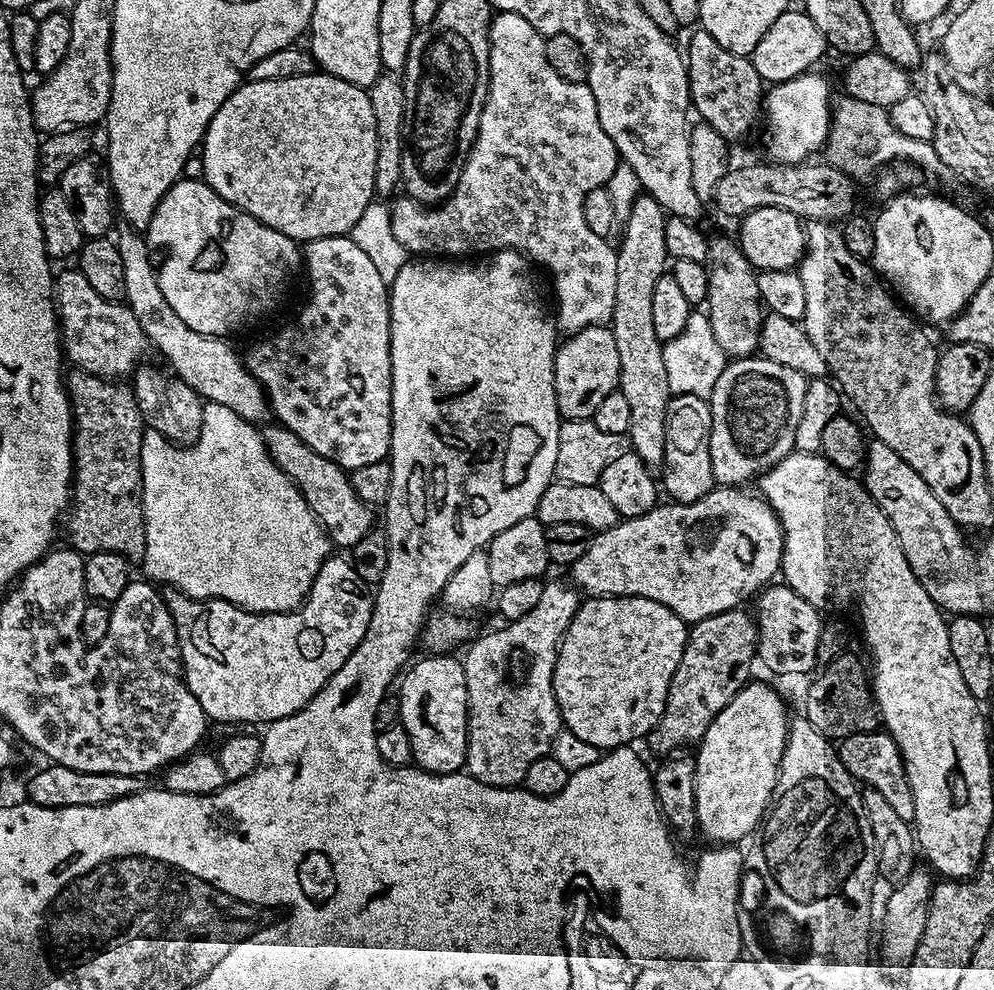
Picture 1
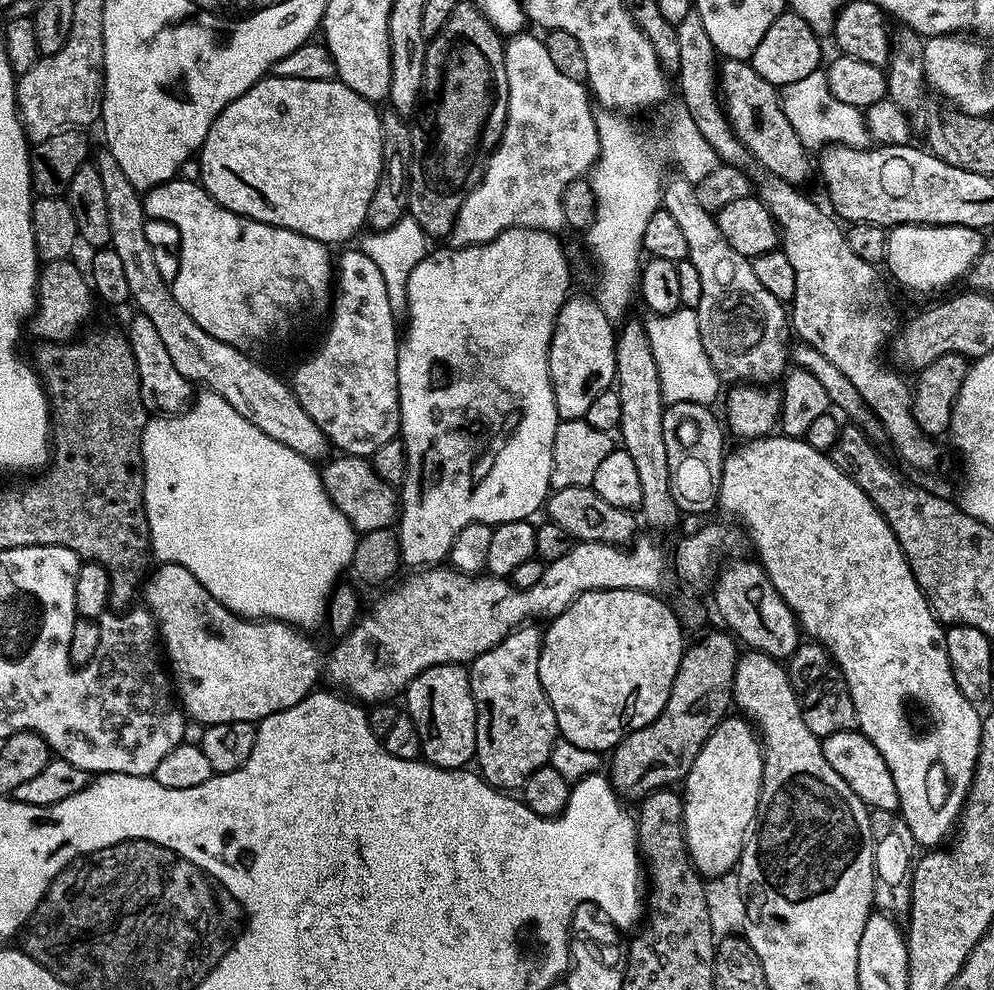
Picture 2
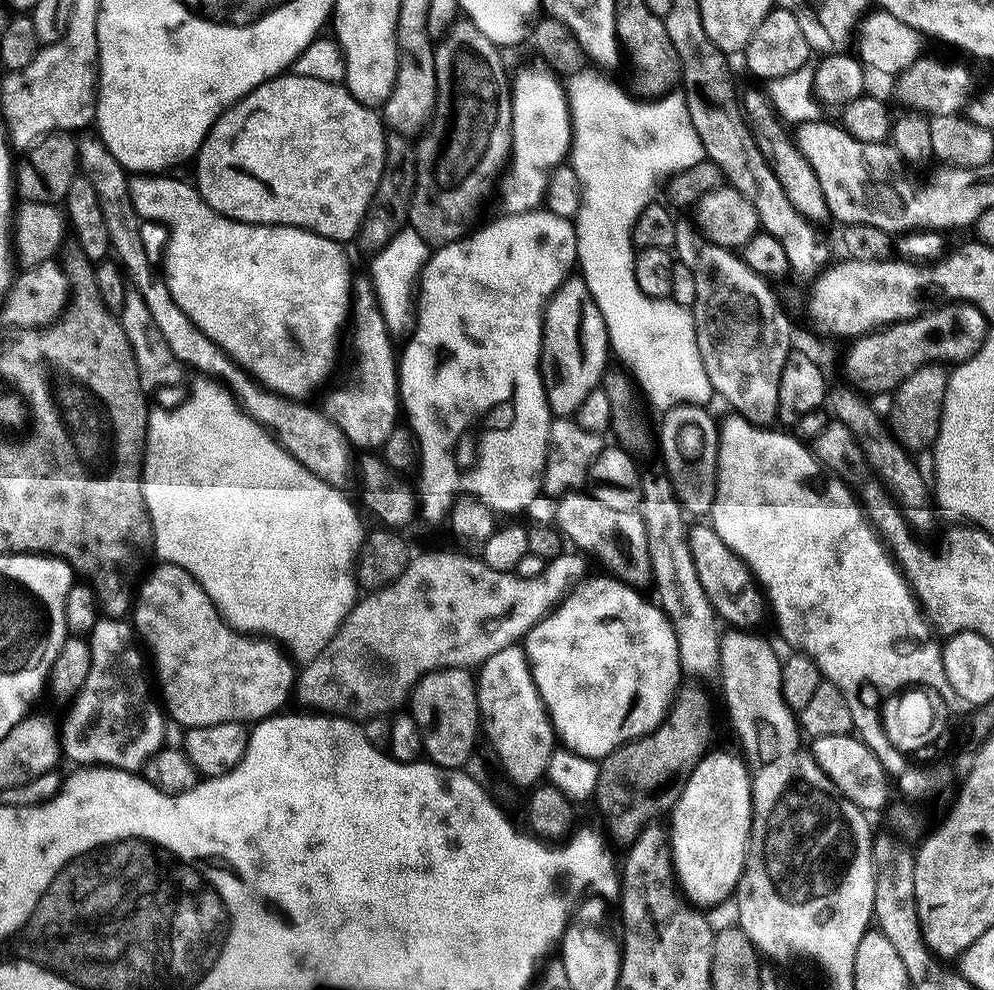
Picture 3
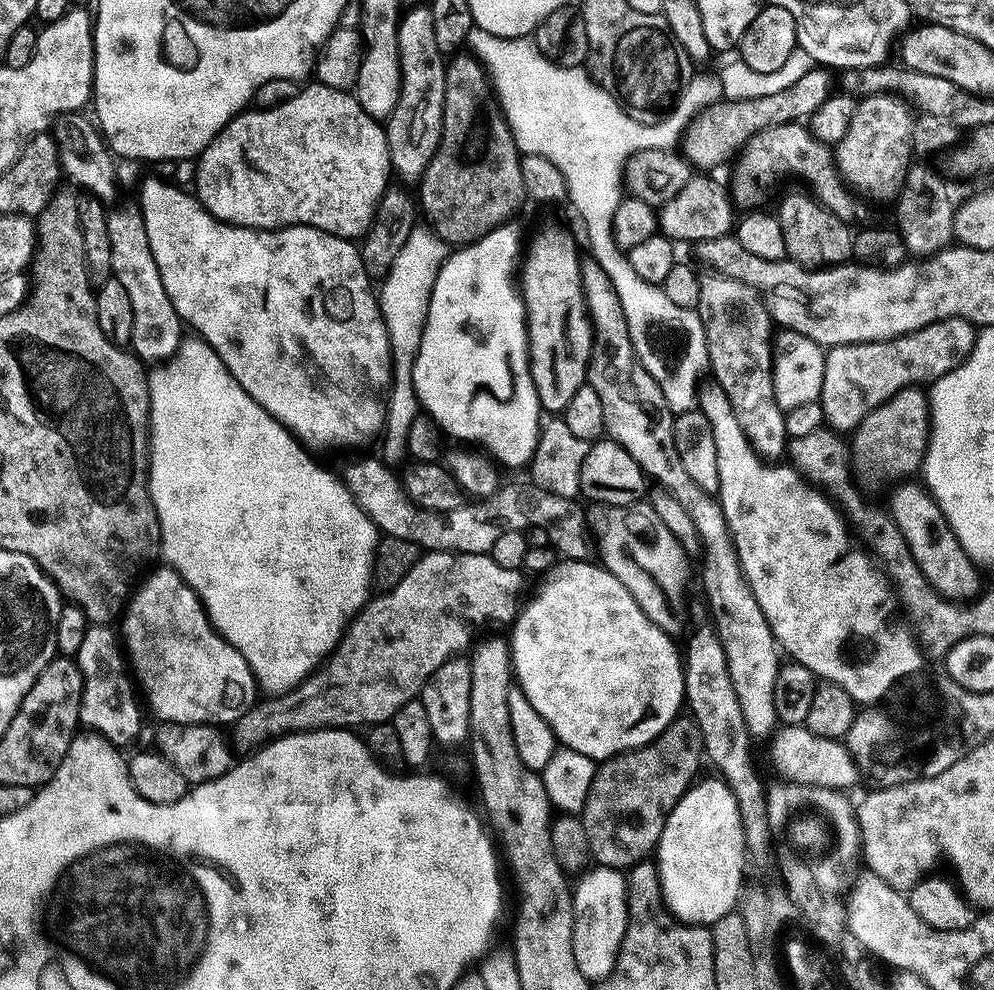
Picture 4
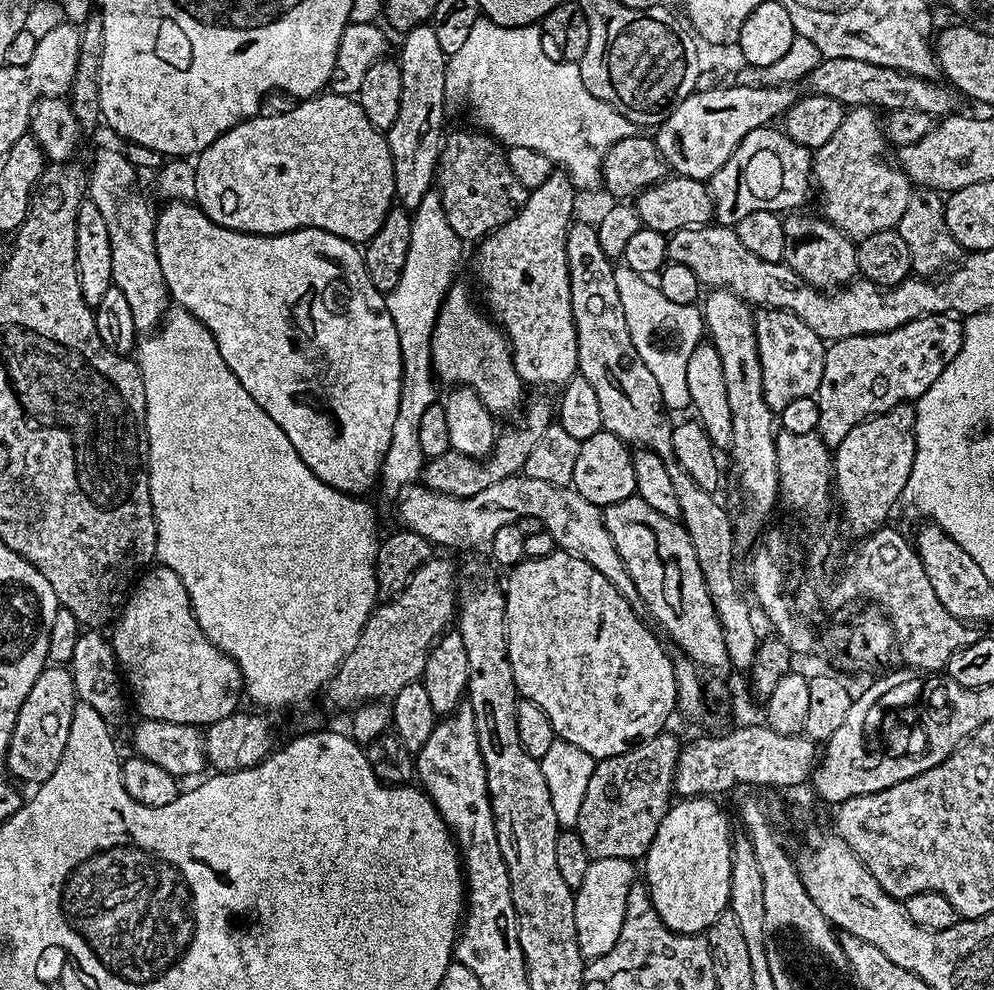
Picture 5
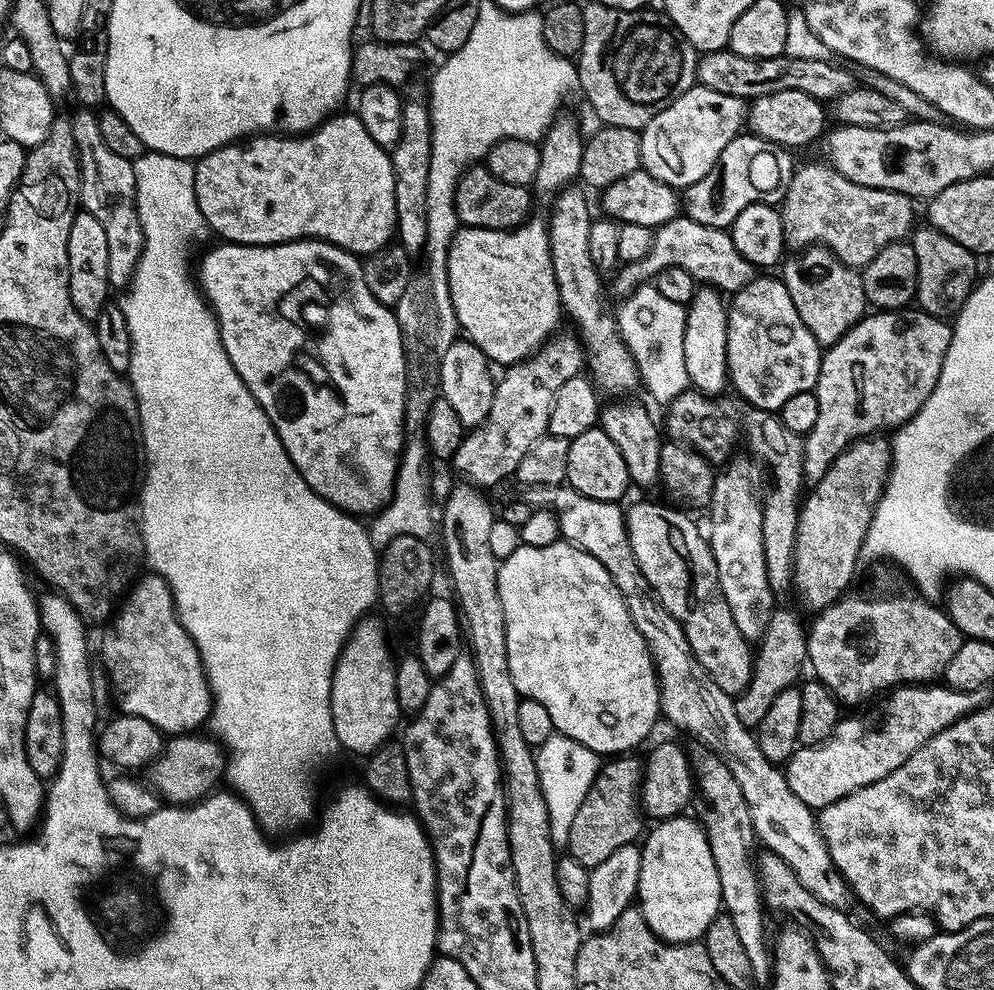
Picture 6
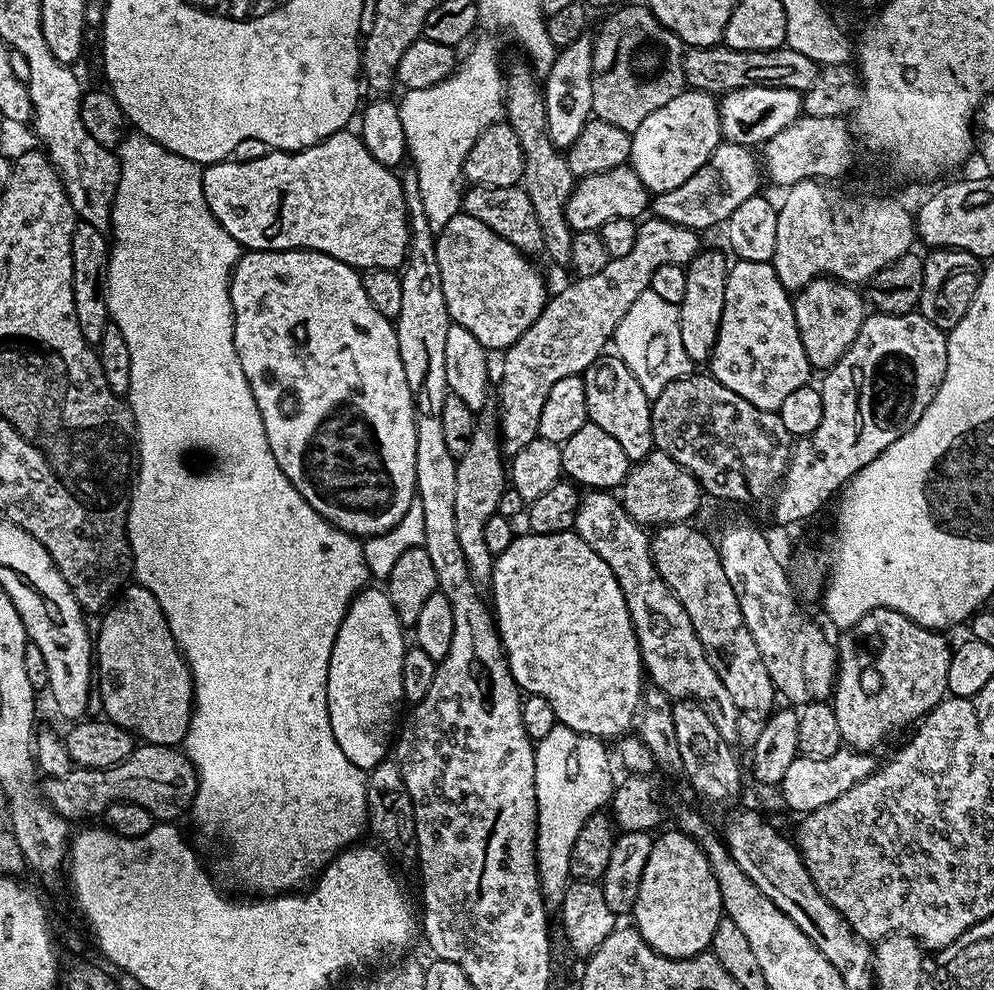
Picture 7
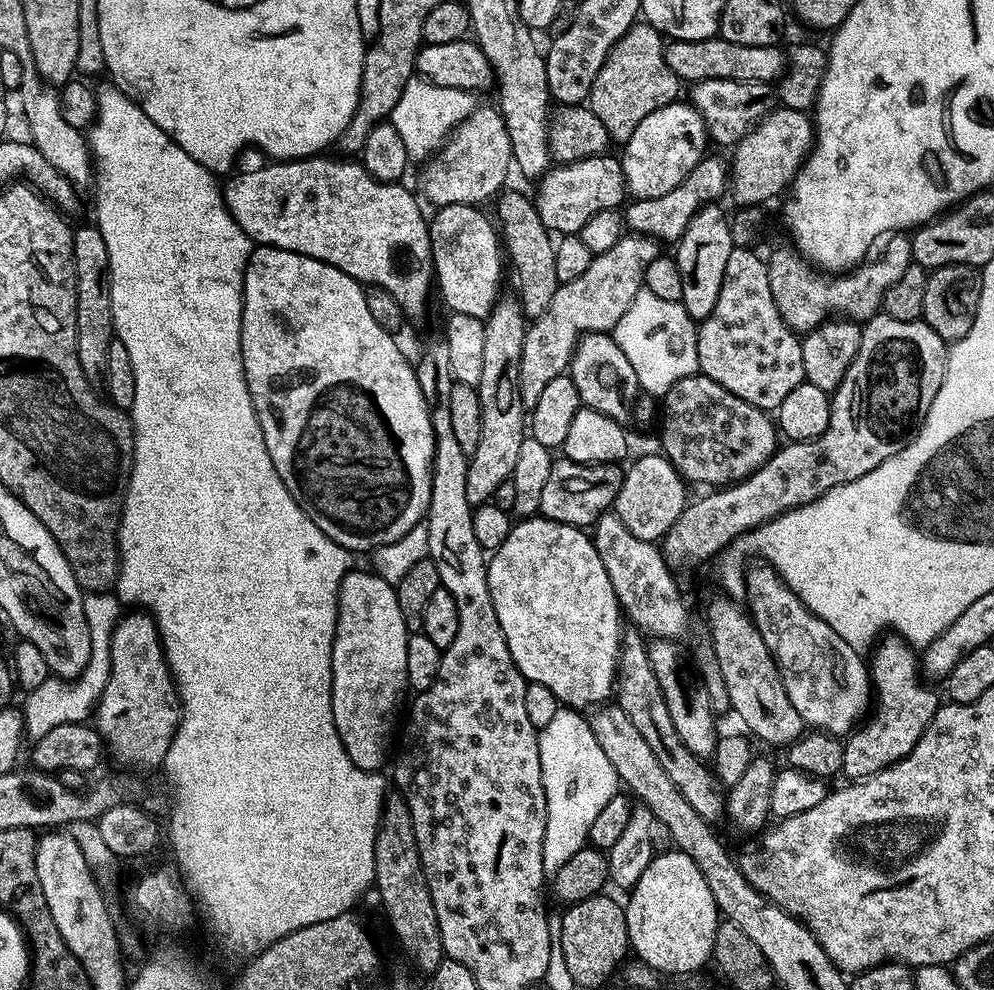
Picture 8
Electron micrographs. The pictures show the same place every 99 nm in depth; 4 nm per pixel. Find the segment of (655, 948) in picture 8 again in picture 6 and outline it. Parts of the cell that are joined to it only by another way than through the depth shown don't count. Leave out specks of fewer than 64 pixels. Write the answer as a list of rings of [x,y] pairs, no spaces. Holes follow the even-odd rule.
[[[681,814],[679,816],[671,816],[669,820],[661,820],[655,825],[656,829],[652,833],[645,835],[640,848],[640,873],[638,874],[638,907],[640,913],[646,918],[646,922],[650,926],[650,930],[654,930],[656,936],[660,936],[663,940],[670,944],[690,944],[699,941],[704,935],[704,931],[710,926],[710,922],[714,922],[716,916],[721,915],[722,905],[720,903],[720,883],[718,882],[718,866],[714,866],[714,854],[710,850],[710,842],[704,833],[704,827],[701,826],[699,819],[693,818],[691,815]]]

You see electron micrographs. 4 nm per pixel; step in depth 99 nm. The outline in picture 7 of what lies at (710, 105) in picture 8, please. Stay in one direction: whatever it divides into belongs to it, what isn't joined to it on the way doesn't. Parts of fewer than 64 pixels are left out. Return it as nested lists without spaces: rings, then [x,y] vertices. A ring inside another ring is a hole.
[[[746,86],[730,90],[719,97],[718,103],[720,135],[729,144],[762,146],[802,115],[801,93],[778,86]]]

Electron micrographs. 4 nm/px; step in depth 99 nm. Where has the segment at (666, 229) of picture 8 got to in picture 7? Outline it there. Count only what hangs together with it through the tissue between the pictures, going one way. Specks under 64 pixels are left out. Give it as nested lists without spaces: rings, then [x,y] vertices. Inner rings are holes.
[[[722,142],[710,154],[710,158],[698,170],[694,170],[691,178],[686,178],[678,190],[657,192],[651,197],[650,212],[652,216],[662,218],[666,222],[674,222],[678,226],[705,230],[715,224],[723,225],[746,202],[746,198],[757,195],[761,191],[762,164],[751,147],[747,144],[729,144]]]

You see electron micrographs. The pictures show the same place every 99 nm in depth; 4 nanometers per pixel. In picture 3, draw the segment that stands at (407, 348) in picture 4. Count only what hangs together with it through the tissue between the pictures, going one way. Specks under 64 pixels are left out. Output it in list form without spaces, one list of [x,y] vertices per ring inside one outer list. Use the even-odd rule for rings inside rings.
[[[411,226],[400,229],[394,238],[379,252],[371,257],[372,289],[376,291],[376,303],[380,306],[380,313],[389,333],[393,337],[407,337],[414,328],[414,289],[420,279],[424,265],[428,263],[430,246],[421,238]]]

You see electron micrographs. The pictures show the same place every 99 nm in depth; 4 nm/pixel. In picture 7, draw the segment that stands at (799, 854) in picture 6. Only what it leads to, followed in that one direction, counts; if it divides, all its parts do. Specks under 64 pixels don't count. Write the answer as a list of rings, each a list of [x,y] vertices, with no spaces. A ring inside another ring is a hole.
[[[588,490],[581,495],[580,504],[576,508],[574,531],[610,566],[622,594],[626,598],[628,613],[640,643],[640,659],[644,661],[645,673],[655,687],[662,689],[673,701],[697,700],[714,718],[714,726],[718,726],[718,734],[732,742],[737,739],[736,721],[738,709],[734,706],[734,698],[726,686],[722,686],[722,678],[714,674],[714,666],[706,658],[702,650],[702,642],[698,642],[698,634],[694,634],[694,626],[690,622],[690,614],[678,602],[670,586],[661,578],[652,557],[652,542],[645,525],[634,522],[623,506],[621,497],[608,490]]]

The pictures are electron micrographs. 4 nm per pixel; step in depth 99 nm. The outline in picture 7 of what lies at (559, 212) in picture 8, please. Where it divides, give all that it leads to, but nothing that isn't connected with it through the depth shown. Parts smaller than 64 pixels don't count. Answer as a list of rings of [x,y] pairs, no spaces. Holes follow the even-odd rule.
[[[623,164],[610,170],[579,177],[572,185],[572,193],[566,202],[566,222],[573,232],[595,232],[610,218],[643,217],[650,208],[650,193],[631,166]]]

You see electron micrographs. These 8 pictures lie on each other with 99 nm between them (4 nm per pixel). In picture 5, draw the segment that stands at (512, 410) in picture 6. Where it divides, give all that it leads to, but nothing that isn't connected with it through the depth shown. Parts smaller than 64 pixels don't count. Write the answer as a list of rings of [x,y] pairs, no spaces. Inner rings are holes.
[[[532,400],[526,404],[523,405],[524,421],[517,428],[508,428],[505,432],[503,429],[497,435],[491,456],[480,459],[449,450],[445,456],[428,460],[422,473],[424,487],[438,494],[466,498],[478,494],[478,490],[486,490],[486,486],[494,486],[494,482],[502,482],[502,478],[517,475],[523,469],[534,442],[538,442],[538,438],[542,438],[543,432],[554,422],[553,405],[551,408],[544,400]]]

